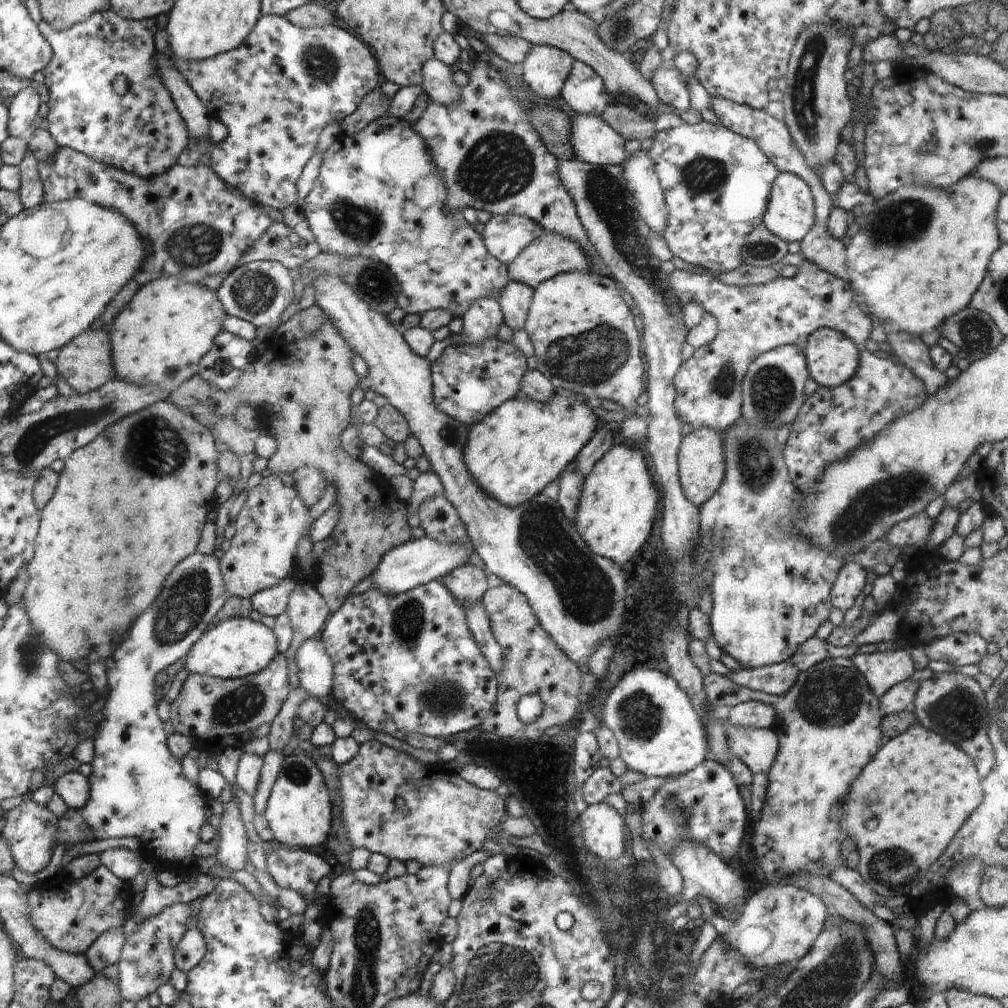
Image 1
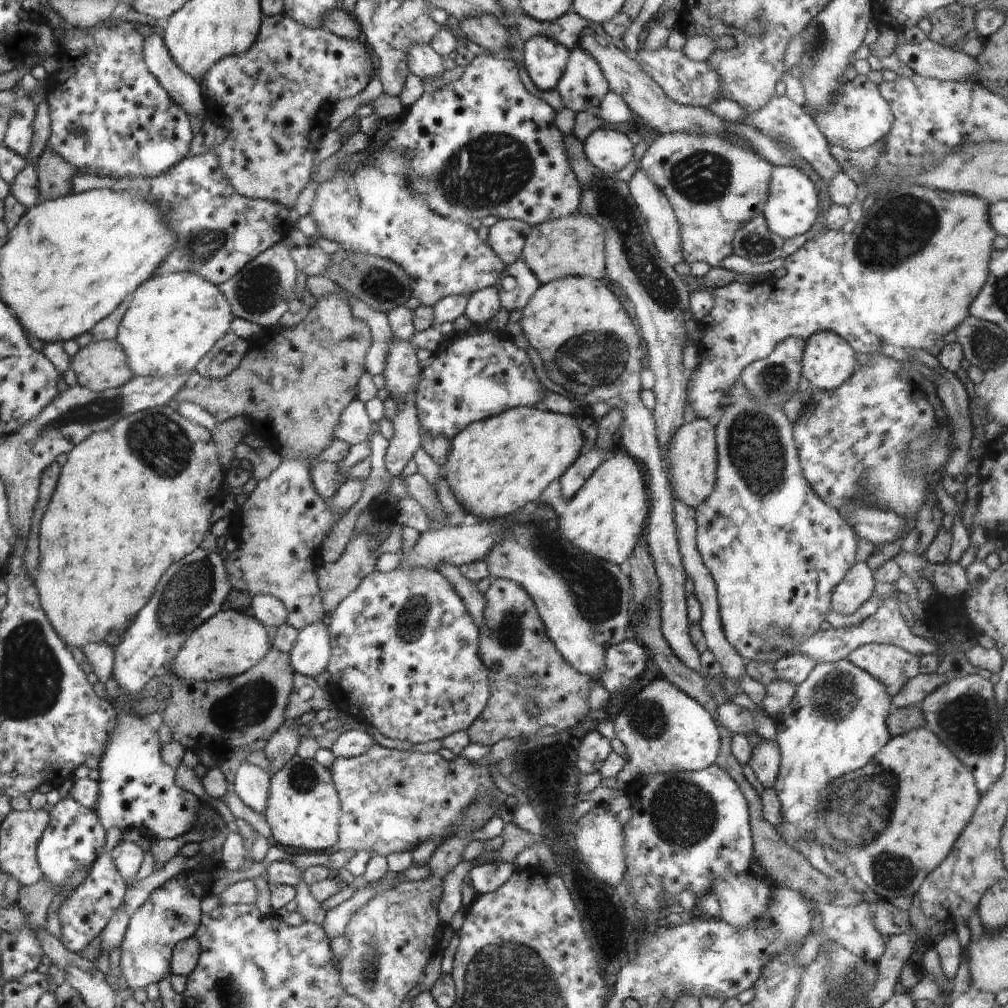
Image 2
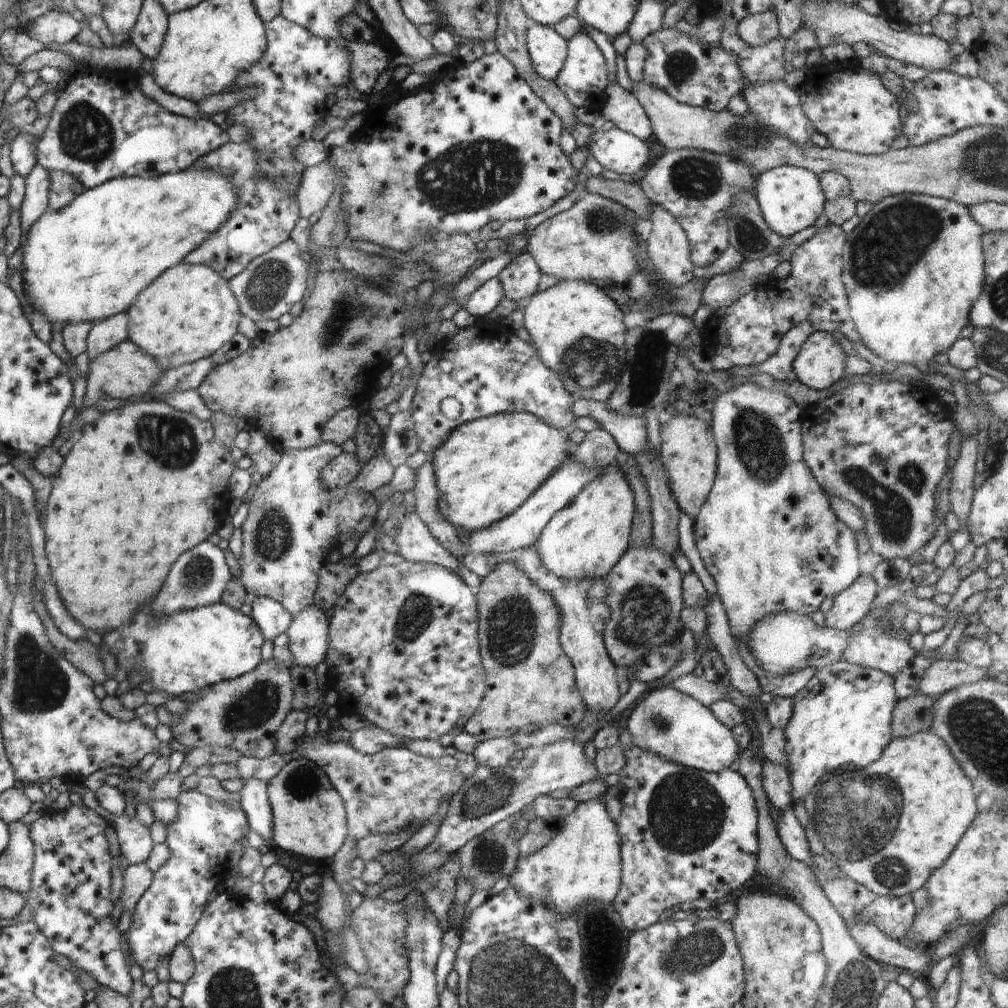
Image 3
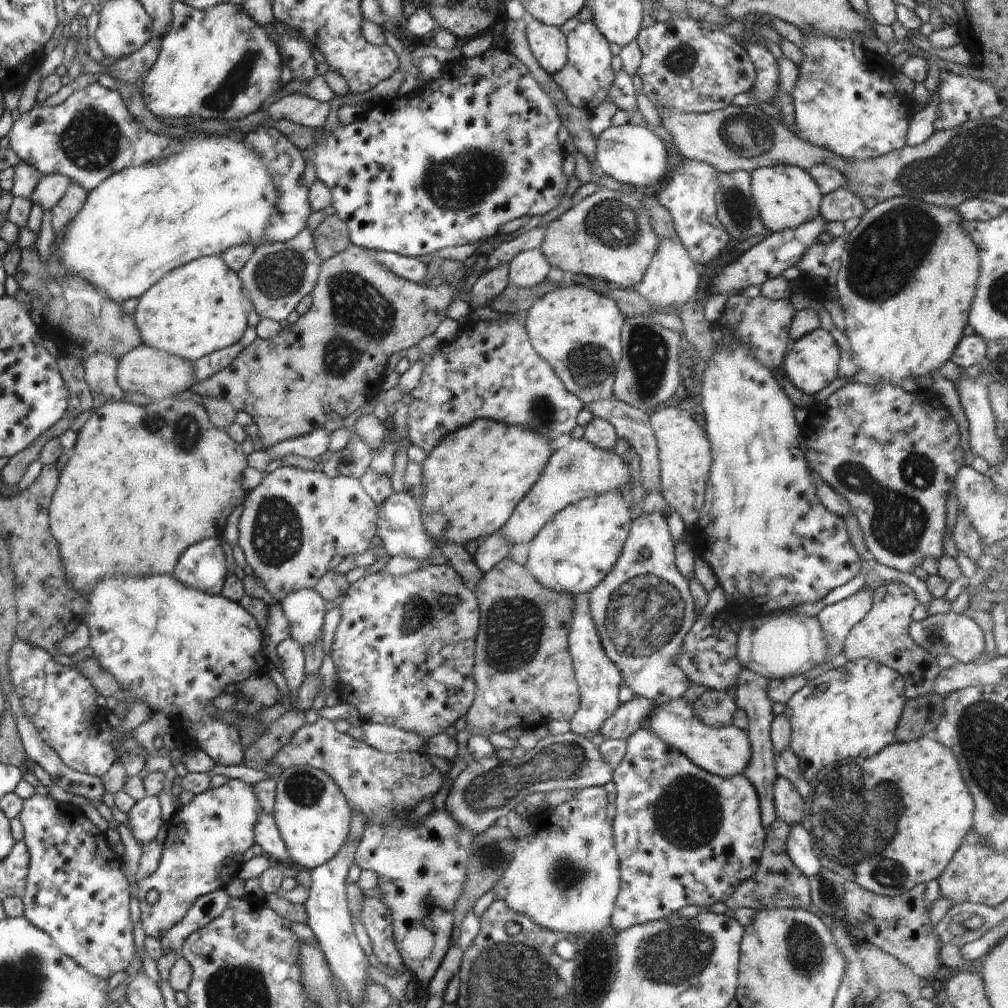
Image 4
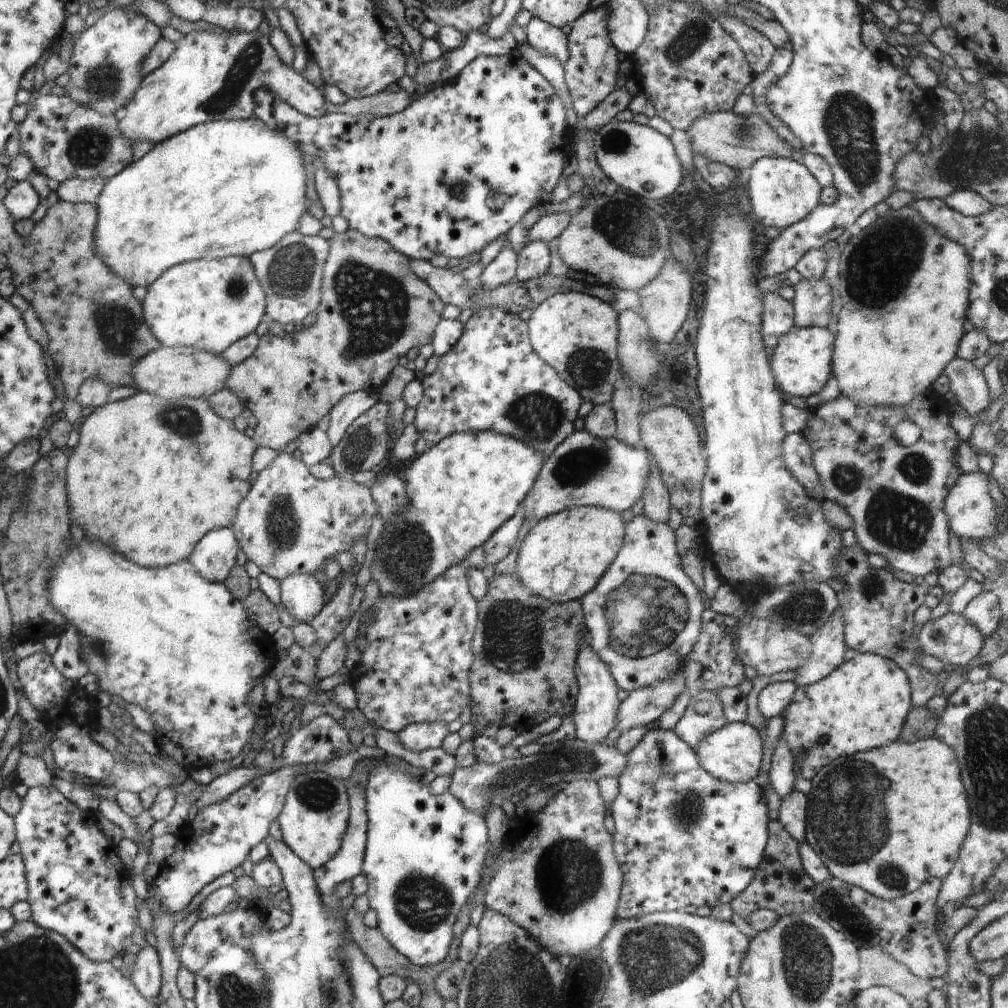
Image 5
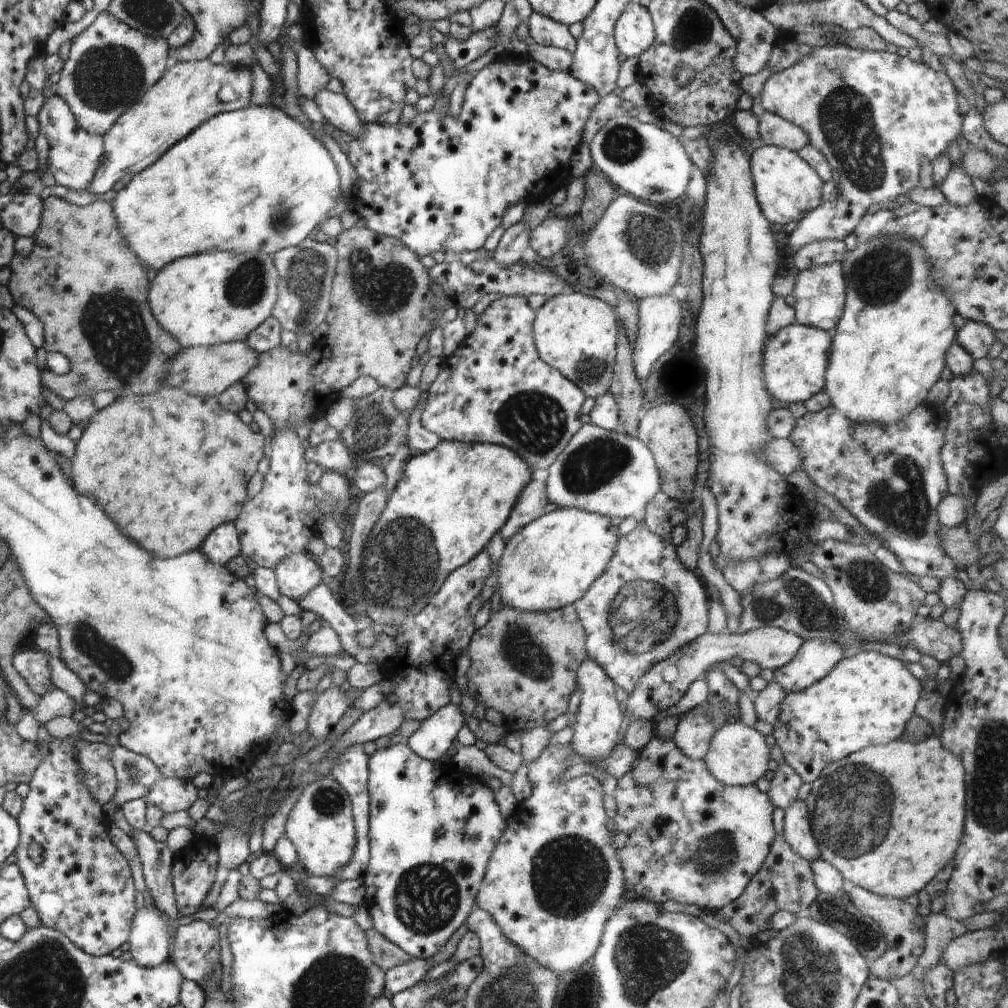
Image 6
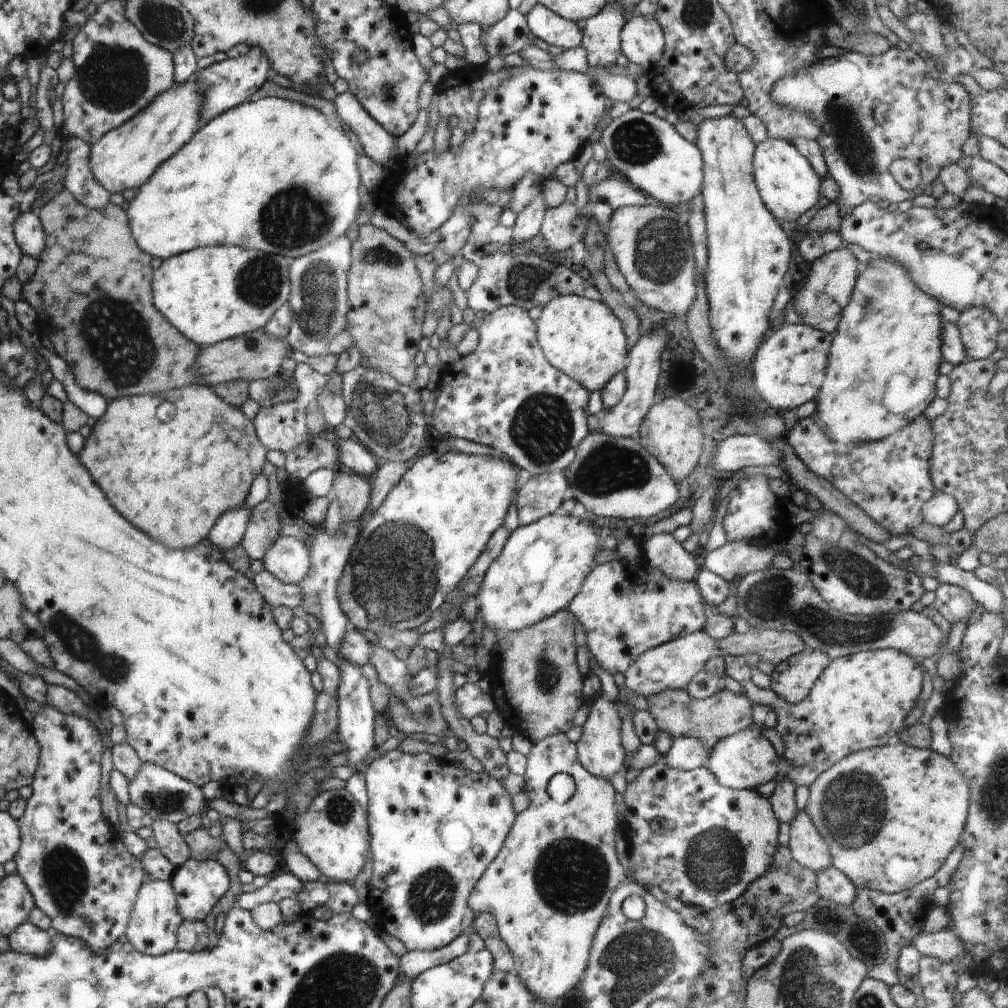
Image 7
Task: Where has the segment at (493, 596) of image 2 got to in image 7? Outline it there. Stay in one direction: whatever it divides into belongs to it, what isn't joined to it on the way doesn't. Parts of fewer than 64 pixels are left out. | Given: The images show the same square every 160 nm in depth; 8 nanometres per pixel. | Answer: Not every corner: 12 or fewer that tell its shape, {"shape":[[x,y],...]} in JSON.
{"shape":[[575,616],[496,632],[505,722],[536,742],[584,703]]}

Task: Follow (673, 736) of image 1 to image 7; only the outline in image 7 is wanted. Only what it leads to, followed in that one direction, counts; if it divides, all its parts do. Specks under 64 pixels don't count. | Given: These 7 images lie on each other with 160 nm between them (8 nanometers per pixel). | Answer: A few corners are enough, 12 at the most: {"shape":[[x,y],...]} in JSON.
{"shape":[[750,728],[718,740],[704,766],[722,786],[752,790],[776,776],[770,741]]}

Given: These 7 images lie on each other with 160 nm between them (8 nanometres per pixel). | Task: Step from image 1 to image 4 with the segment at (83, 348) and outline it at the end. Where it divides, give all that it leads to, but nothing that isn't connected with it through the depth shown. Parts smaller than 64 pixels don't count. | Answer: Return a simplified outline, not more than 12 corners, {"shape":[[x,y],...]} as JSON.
{"shape":[[144,343],[117,359],[125,395],[192,390],[193,363]]}

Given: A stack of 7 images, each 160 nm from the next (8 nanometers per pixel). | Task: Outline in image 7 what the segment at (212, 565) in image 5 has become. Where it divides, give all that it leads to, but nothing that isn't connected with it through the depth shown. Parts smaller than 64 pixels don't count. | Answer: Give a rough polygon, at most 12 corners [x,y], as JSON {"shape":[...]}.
{"shape":[[235,508],[218,520],[210,540],[223,554],[241,544],[250,511]]}

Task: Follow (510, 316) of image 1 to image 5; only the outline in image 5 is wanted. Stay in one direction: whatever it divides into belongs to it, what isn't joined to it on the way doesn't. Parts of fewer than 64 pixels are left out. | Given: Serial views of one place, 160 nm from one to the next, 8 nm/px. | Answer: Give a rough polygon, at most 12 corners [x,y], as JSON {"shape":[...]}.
{"shape":[[532,241],[517,255],[519,281],[548,272],[545,242]]}

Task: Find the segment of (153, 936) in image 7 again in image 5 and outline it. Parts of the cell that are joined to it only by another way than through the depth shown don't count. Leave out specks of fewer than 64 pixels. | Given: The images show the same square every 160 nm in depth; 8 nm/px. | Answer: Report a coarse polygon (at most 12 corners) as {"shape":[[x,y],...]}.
{"shape":[[137,948],[130,978],[138,992],[159,1004],[161,964],[157,950]]}

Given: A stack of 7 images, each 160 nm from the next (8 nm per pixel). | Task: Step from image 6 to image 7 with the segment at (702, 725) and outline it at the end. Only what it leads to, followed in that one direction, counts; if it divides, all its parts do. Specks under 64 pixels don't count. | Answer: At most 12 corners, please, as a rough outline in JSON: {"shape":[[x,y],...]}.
{"shape":[[698,737],[674,738],[665,759],[691,771],[704,766],[709,748]]}

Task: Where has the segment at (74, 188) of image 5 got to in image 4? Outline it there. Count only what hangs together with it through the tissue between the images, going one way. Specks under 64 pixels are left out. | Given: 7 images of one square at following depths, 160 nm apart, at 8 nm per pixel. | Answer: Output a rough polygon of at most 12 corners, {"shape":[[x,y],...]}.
{"shape":[[58,173],[43,175],[30,200],[44,212],[60,202],[72,181]]}

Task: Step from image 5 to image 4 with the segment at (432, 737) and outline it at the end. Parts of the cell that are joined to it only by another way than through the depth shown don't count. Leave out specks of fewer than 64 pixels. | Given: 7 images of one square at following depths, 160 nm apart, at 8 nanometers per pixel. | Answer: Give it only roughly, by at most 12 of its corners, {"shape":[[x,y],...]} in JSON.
{"shape":[[363,722],[363,739],[383,753],[423,752],[414,731]]}

